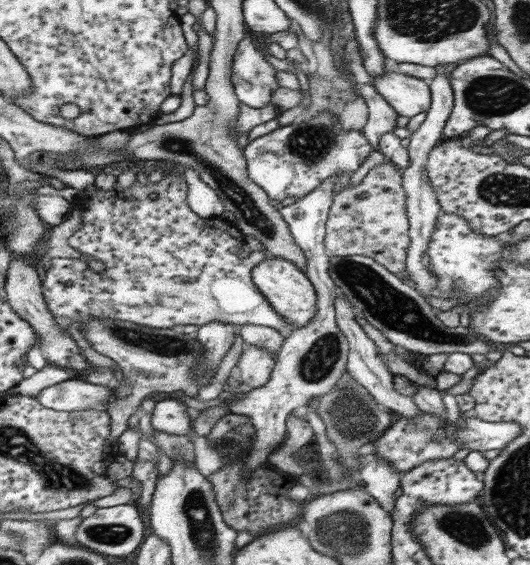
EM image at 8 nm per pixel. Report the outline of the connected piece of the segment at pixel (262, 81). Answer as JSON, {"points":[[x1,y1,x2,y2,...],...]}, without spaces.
{"points":[[250,37,244,38,237,49,233,82,241,103,256,108,273,103,274,92,280,88,274,65,266,61,266,55]]}

